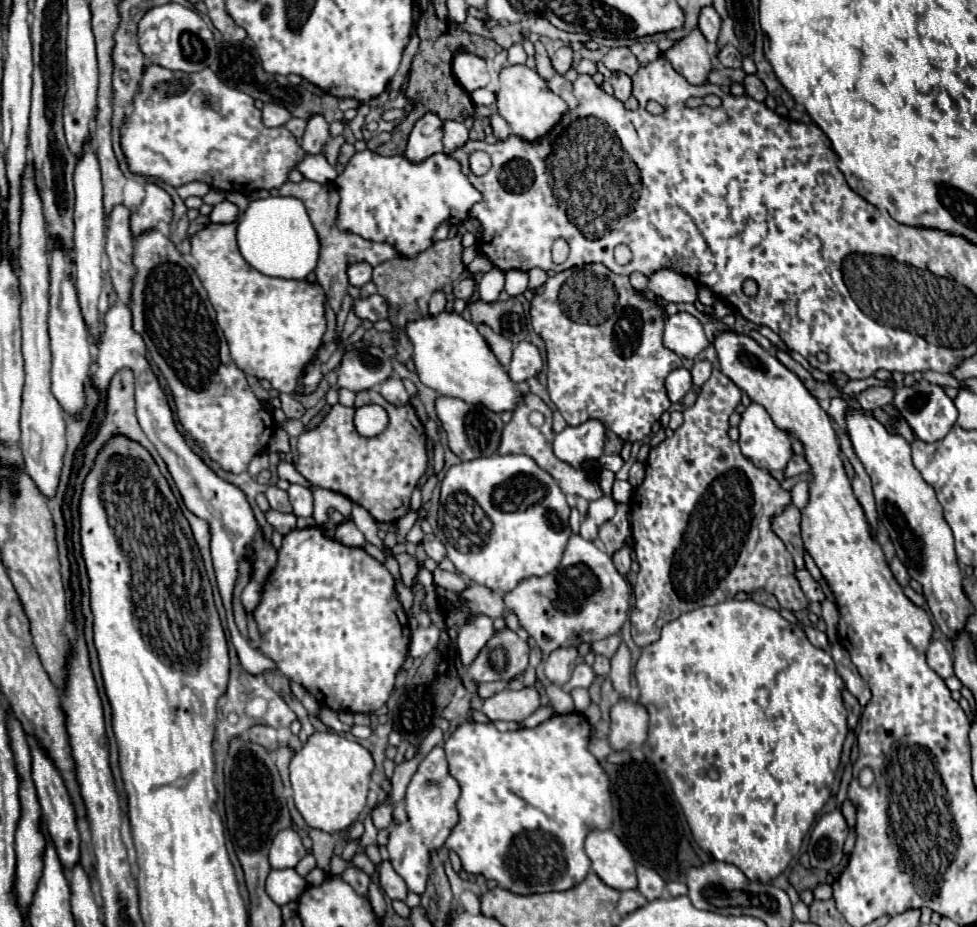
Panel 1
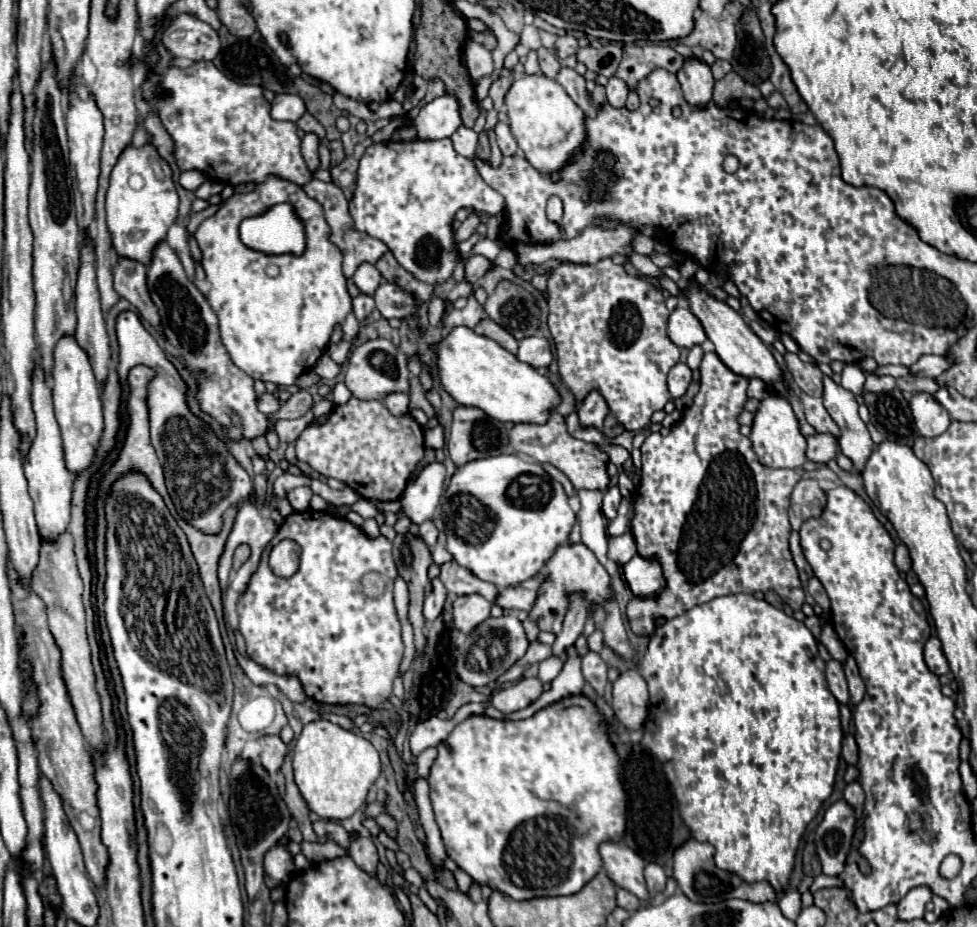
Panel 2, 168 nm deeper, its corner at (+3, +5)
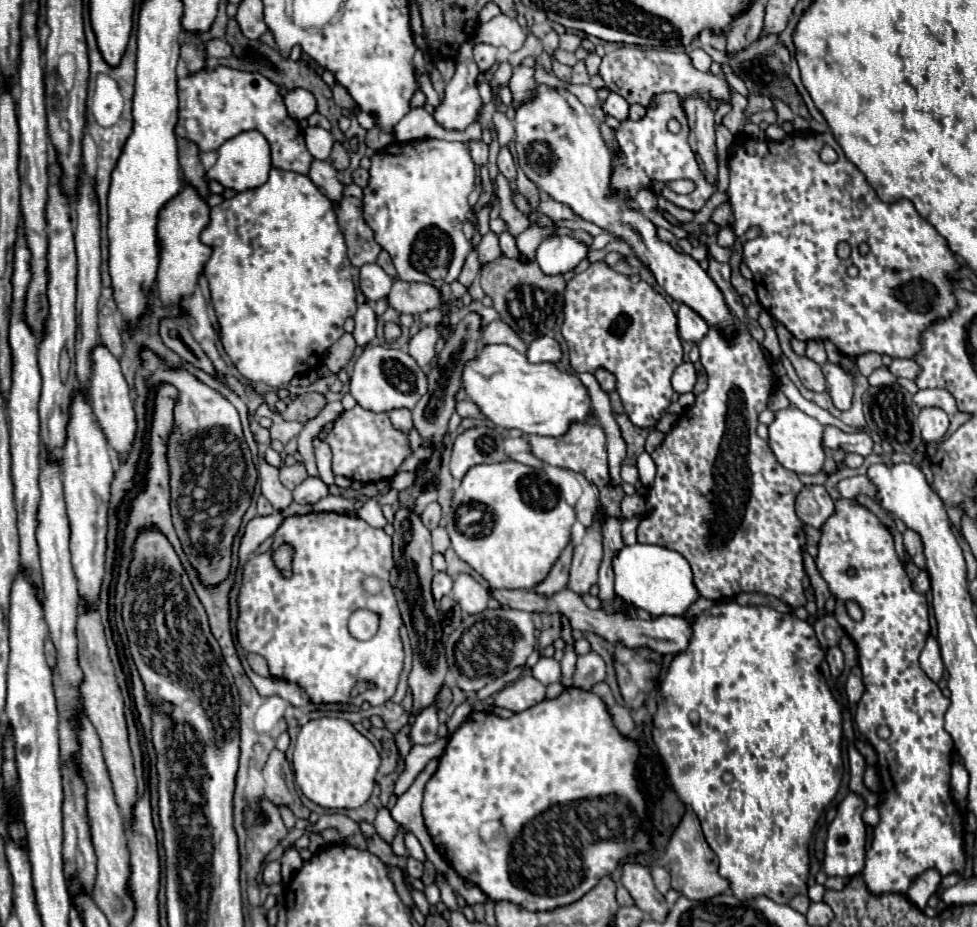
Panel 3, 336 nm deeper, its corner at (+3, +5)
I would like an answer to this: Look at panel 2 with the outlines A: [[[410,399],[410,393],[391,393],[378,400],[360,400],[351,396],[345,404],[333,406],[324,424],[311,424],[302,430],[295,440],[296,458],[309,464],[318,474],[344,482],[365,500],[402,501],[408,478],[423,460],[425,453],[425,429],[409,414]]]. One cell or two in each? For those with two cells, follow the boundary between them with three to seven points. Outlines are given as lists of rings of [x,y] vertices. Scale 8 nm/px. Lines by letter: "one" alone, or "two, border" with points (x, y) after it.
A: two, border (383, 399), (385, 407), (393, 415), (408, 413)

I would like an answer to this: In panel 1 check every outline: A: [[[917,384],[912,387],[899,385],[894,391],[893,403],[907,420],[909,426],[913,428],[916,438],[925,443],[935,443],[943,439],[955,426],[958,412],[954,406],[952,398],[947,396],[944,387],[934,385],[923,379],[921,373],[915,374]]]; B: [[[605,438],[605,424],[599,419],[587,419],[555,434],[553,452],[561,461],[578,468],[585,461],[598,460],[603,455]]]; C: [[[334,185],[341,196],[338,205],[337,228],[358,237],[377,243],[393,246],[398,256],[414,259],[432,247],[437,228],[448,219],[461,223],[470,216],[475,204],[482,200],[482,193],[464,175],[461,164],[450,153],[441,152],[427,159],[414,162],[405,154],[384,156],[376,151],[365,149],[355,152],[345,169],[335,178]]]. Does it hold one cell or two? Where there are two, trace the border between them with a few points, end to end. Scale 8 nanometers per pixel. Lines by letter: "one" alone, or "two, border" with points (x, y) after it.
A: one
B: one
C: one

